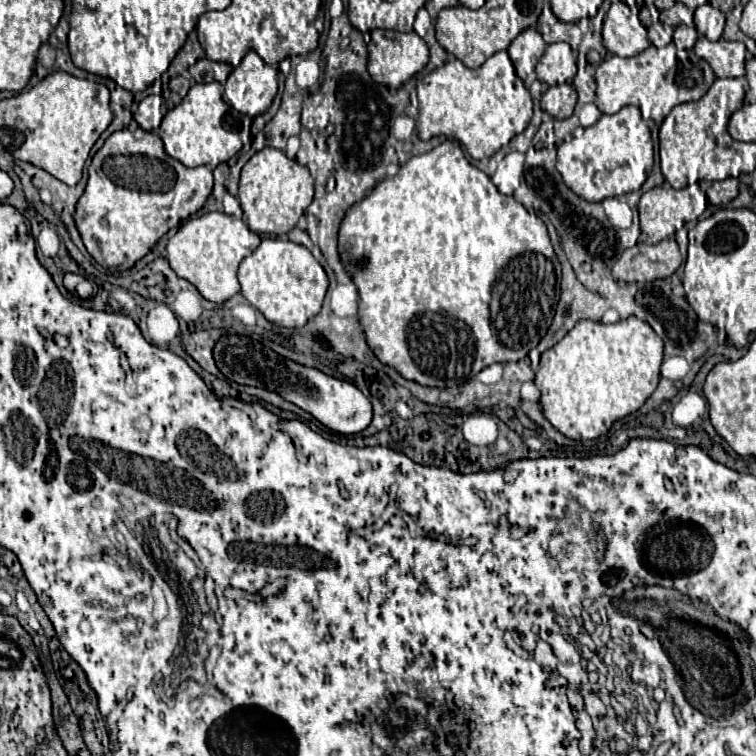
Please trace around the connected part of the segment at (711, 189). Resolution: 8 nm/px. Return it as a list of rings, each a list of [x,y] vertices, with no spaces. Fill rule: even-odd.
[[[732,177],[724,179],[724,181],[712,181],[706,185],[704,193],[712,205],[724,207],[738,195],[738,181]]]

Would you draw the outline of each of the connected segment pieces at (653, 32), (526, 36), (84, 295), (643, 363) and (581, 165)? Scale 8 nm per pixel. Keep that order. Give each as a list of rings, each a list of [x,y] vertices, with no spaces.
[[[662,22],[651,25],[648,28],[648,38],[655,47],[663,47],[672,42],[674,28]]]
[[[526,29],[512,41],[512,45],[508,47],[508,55],[520,79],[526,79],[530,73],[534,73],[534,67],[544,55],[546,47],[548,45],[544,43],[536,29]]]
[[[78,275],[78,277],[84,279],[82,283],[76,285],[76,293],[78,293],[78,297],[80,297],[80,299],[90,299],[90,297],[94,295],[94,285],[92,285],[92,281],[88,281],[84,275]]]
[[[628,317],[612,325],[588,319],[578,321],[576,327],[568,331],[562,341],[558,341],[552,349],[544,351],[540,357],[540,407],[544,417],[568,439],[596,439],[600,435],[606,435],[614,421],[638,411],[644,401],[652,395],[660,381],[663,351],[662,339],[654,333],[648,323],[636,317]]]
[[[628,105],[614,115],[602,115],[592,127],[580,129],[570,141],[564,141],[558,147],[556,169],[578,197],[598,203],[606,197],[620,197],[638,191],[652,171],[652,157],[654,147],[650,129],[642,119],[640,109]]]

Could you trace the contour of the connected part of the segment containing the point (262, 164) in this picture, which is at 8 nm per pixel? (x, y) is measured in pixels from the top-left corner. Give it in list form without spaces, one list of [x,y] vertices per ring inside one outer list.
[[[262,149],[242,167],[238,201],[244,211],[244,221],[254,233],[286,235],[296,227],[314,197],[314,179],[310,171],[288,159],[278,149]]]

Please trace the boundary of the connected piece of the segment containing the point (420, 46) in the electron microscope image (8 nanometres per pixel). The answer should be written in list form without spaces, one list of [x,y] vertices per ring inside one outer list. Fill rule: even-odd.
[[[374,29],[370,31],[368,43],[368,73],[370,77],[386,87],[400,87],[410,77],[420,73],[428,65],[428,47],[422,37],[414,31],[410,33],[396,33],[388,29]]]

